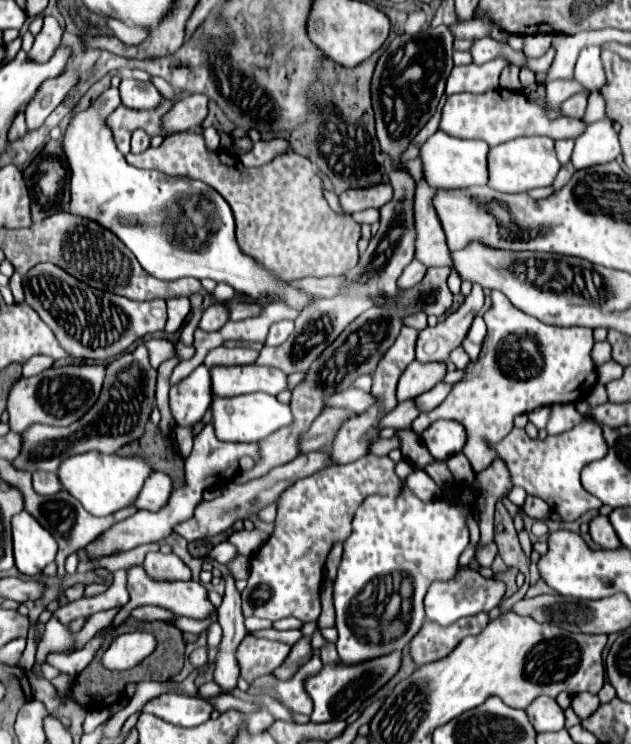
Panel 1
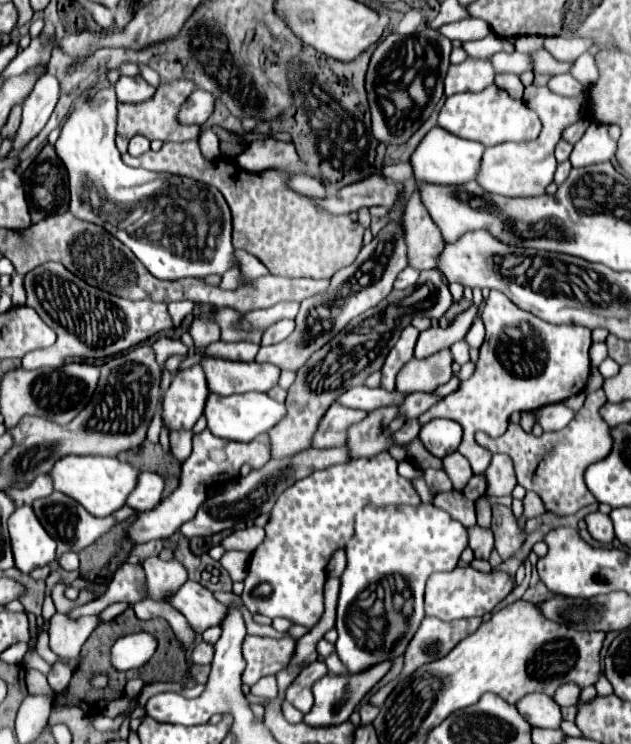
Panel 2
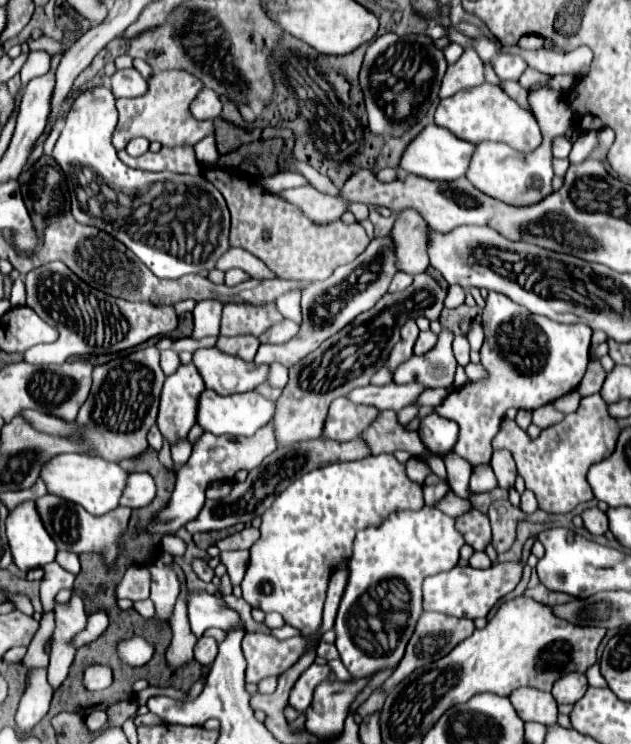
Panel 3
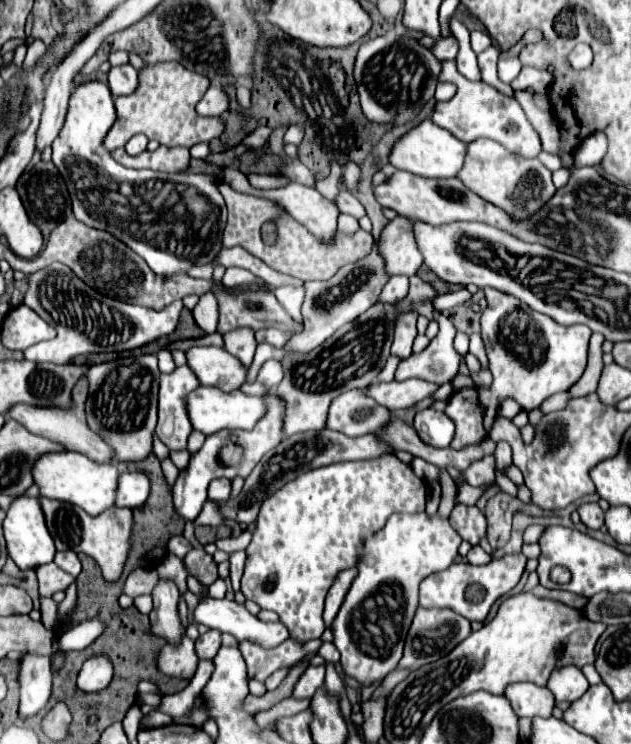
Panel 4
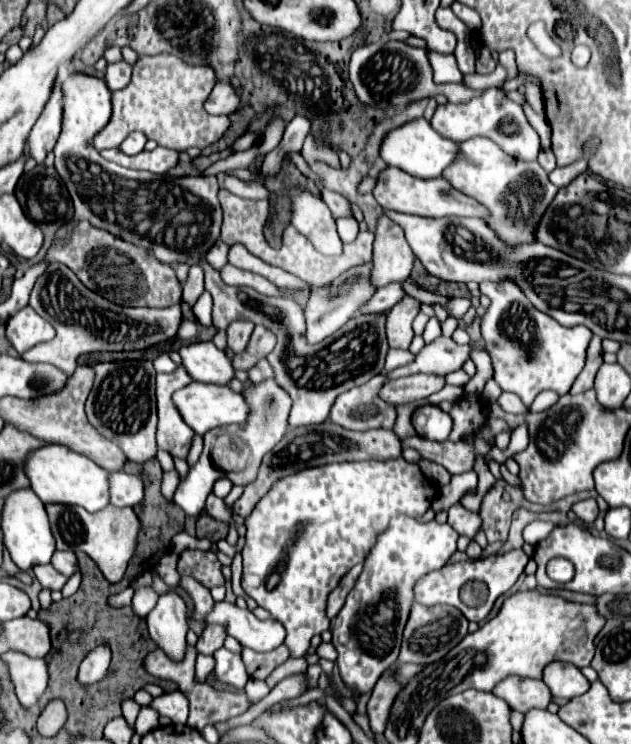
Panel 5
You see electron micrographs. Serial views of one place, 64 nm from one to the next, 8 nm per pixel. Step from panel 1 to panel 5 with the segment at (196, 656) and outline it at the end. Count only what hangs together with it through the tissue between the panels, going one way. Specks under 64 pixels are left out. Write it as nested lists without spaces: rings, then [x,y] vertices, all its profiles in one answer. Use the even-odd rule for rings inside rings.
[[[206,624],[204,632],[198,638],[196,650],[202,654],[214,654],[224,644],[224,638],[226,638],[226,628],[222,624]]]

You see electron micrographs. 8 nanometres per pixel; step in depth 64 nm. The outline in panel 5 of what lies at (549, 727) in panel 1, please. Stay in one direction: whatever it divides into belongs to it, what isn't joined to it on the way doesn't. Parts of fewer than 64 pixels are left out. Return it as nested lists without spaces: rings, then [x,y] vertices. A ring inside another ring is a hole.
[[[510,676],[508,680],[502,680],[500,684],[496,684],[492,694],[506,700],[508,706],[518,712],[528,712],[532,708],[544,710],[552,700],[552,694],[544,684],[544,680],[532,680],[520,676]]]

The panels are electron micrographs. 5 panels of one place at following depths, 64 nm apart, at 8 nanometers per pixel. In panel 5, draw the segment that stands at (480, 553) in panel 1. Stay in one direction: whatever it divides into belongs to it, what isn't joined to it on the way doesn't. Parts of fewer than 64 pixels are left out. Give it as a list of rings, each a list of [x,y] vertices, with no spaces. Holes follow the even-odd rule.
[[[460,502],[448,508],[448,524],[458,532],[468,536],[470,540],[476,536],[476,532],[480,530],[480,516],[468,512]]]

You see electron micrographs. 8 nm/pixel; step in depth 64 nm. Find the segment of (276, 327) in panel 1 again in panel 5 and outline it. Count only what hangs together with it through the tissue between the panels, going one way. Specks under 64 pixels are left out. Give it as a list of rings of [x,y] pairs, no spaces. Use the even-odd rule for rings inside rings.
[[[256,326],[252,336],[250,336],[250,342],[248,342],[248,348],[240,354],[240,356],[234,356],[232,364],[234,368],[238,370],[248,370],[250,366],[254,366],[260,358],[266,358],[268,352],[272,352],[272,348],[276,346],[276,336],[264,328],[264,326]]]

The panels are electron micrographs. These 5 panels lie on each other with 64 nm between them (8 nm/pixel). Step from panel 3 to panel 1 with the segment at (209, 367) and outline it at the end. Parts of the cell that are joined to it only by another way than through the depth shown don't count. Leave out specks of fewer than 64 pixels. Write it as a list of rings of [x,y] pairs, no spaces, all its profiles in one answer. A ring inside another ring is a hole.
[[[258,364],[248,366],[216,366],[210,368],[212,392],[224,398],[240,396],[248,392],[278,394],[286,390],[286,374]]]

